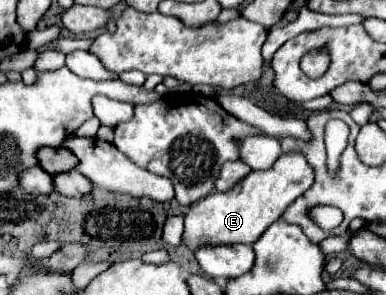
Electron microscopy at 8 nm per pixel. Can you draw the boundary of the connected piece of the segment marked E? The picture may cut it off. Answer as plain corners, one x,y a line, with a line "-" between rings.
286,152
274,162
270,170
250,172
228,192
212,192
200,202
192,204
186,214
184,242
190,250
204,244
254,244
262,232
276,222
284,208
292,204
300,194
304,194
314,182
314,172
300,152

